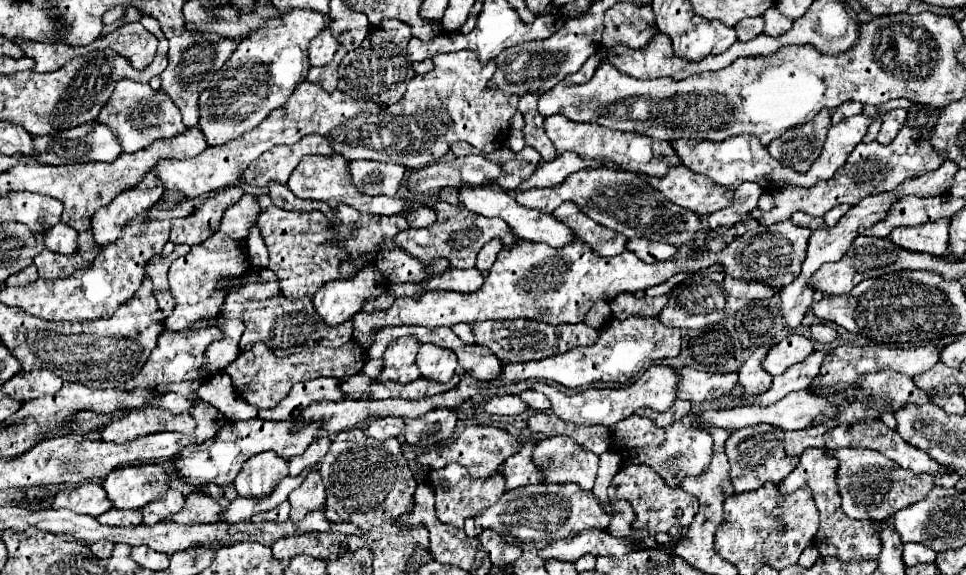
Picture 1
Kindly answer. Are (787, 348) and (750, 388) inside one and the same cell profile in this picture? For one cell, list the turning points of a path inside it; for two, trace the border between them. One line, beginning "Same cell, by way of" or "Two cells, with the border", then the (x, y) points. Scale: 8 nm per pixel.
Two cells, with the border (773, 376), (763, 368), (762, 363), (768, 351), (774, 345), (777, 345), (778, 341)

